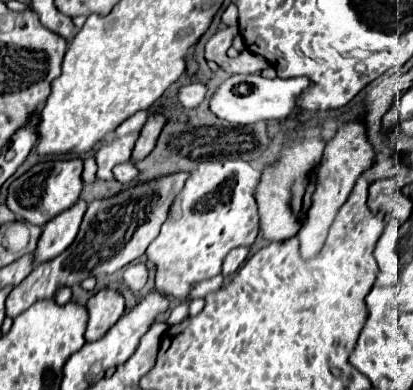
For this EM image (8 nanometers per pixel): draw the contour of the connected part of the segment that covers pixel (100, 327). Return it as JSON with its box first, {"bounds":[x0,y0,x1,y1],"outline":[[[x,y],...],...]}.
{"bounds":[85,290,125,340],"outline":[[[99,290],[87,300],[89,322],[85,330],[85,340],[99,340],[125,312],[125,300],[117,290]]]}

